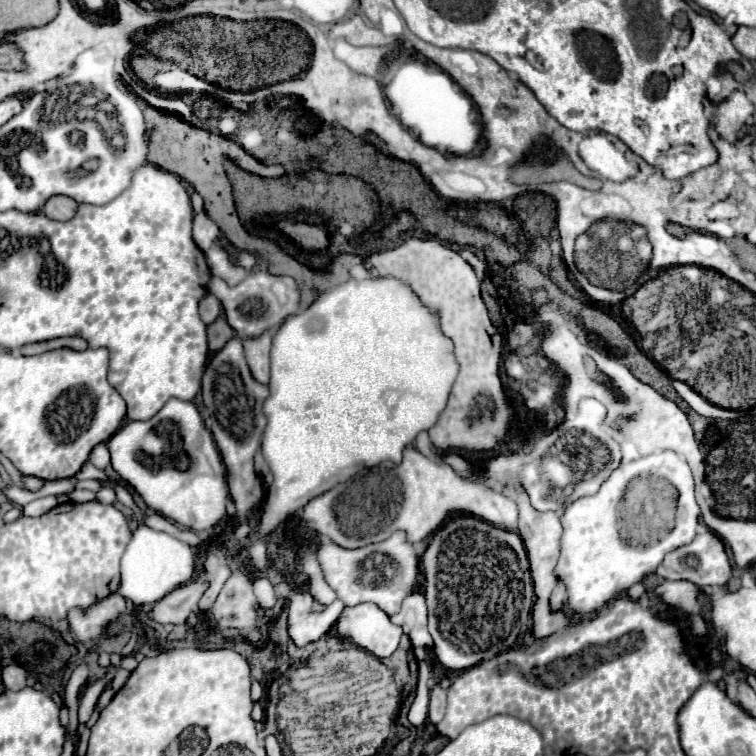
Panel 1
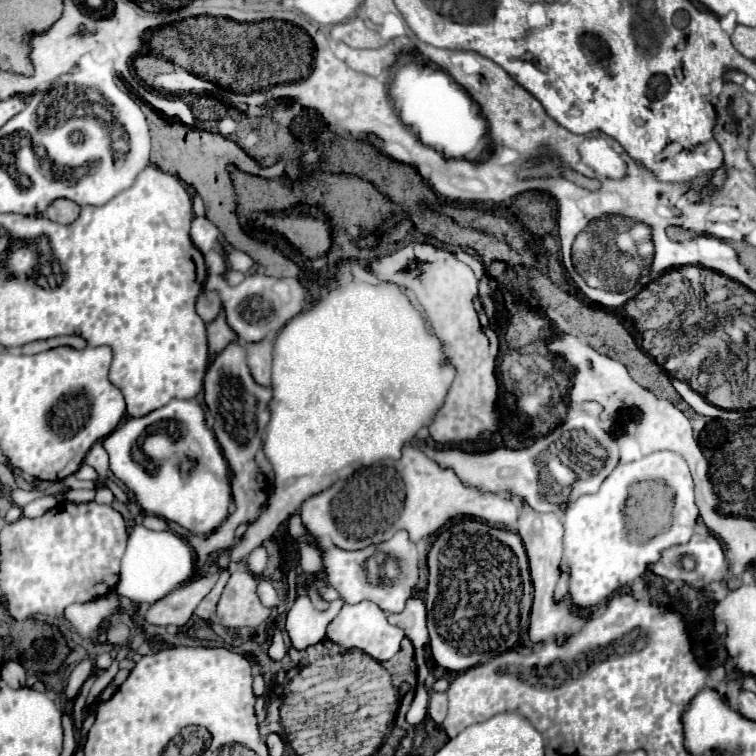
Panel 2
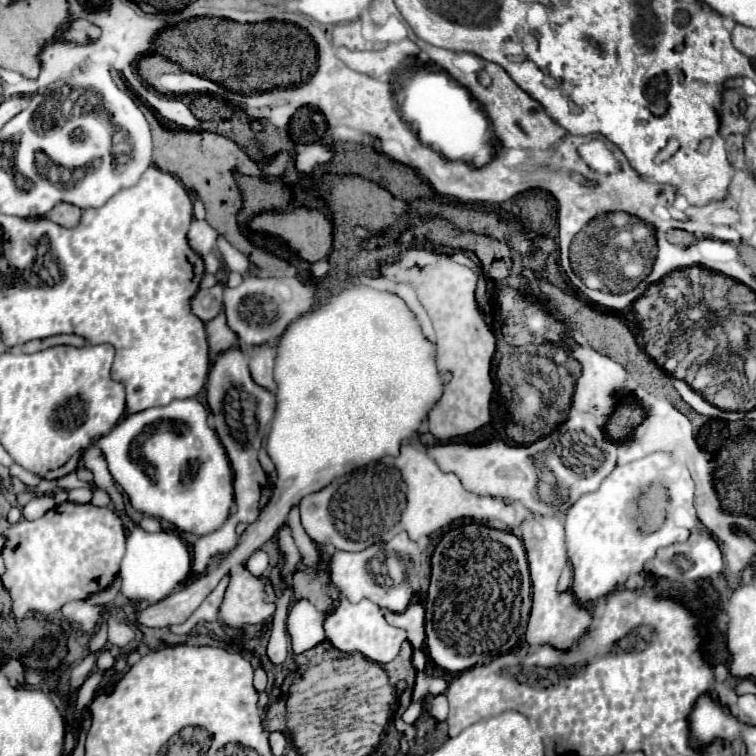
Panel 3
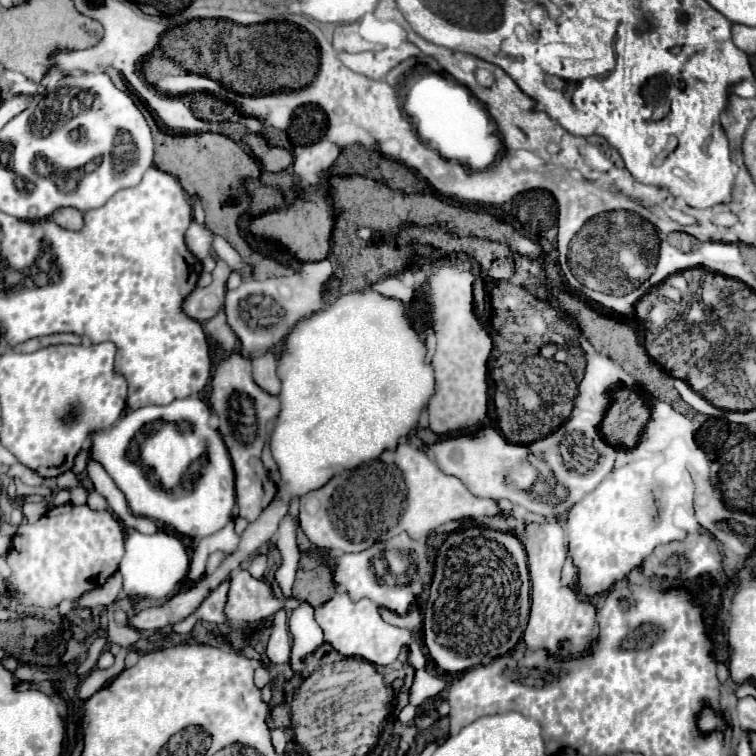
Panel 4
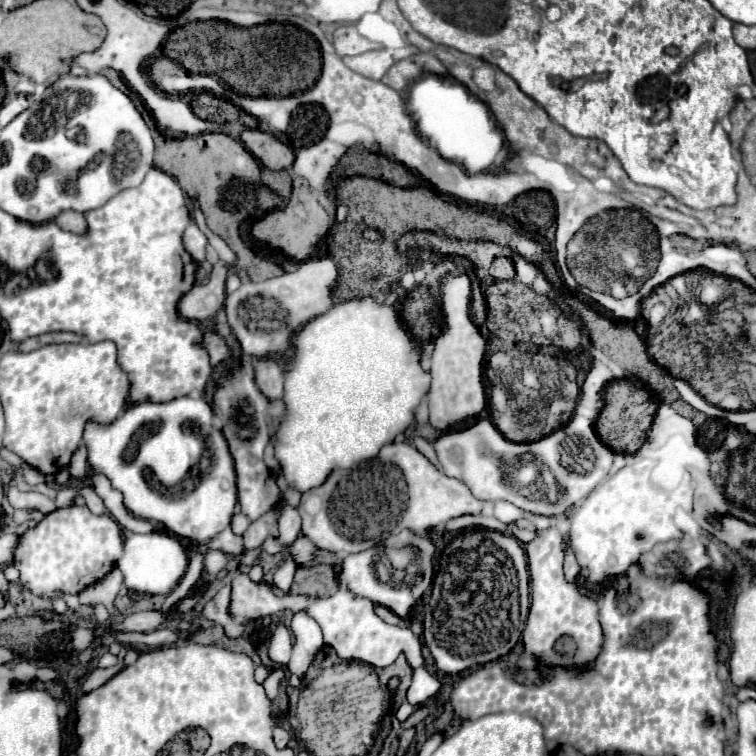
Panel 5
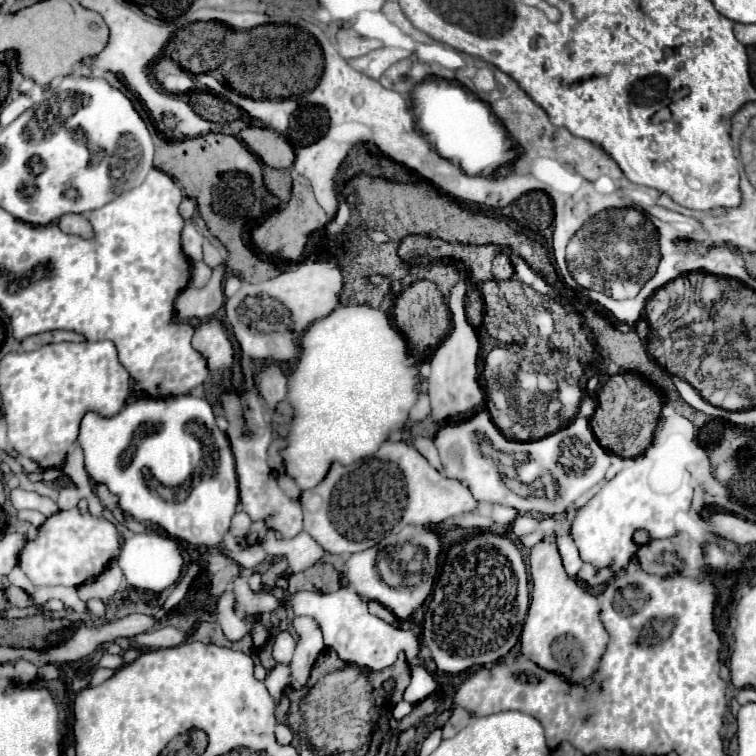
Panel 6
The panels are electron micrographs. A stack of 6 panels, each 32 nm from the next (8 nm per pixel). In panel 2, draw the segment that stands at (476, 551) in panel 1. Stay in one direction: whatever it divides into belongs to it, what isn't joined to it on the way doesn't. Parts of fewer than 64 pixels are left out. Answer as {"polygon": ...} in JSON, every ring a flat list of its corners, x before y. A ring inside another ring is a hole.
{"polygon":[[464,518,452,522,448,528,438,532,428,556,428,588,426,588,426,608,428,608,428,632,430,648,434,660,452,672,462,672,498,654,514,648,520,636,526,632,530,622,530,608,534,598,534,588,528,570,528,556,516,532,498,530,482,520]]}

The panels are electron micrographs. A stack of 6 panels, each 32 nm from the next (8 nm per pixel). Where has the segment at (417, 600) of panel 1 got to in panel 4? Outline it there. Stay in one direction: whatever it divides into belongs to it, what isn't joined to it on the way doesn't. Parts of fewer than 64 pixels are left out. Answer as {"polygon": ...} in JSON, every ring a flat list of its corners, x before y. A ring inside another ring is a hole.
{"polygon":[[410,608,406,614,396,614,390,610,382,610,382,618,398,628,410,630,412,638,420,642,420,628,422,628,422,610,420,608]]}

